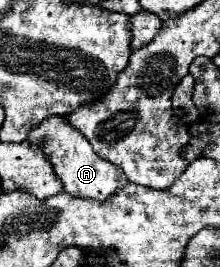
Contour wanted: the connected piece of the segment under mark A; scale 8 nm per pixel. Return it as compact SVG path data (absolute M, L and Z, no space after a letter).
M50 116L46 118L38 128L34 128L28 136L30 142L44 146L46 154L50 156L50 162L56 170L56 176L64 182L64 190L78 198L92 198L98 202L106 202L110 196L114 196L118 190L122 190L128 184L128 178L122 174L122 168L102 160L90 146L90 142L72 128L62 116Z

